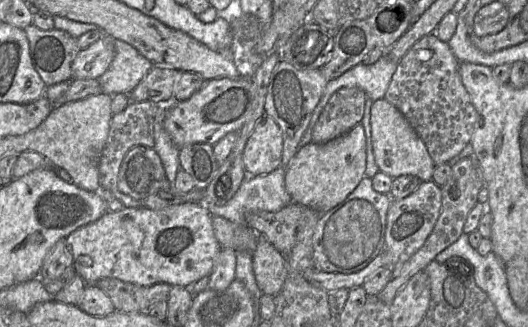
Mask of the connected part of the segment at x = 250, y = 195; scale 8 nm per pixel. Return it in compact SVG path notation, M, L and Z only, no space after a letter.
M279 166L265 175L245 172L238 191L226 204L218 206L203 197L199 202L212 216L221 216L236 224L246 224L250 211L277 212L292 201L285 186L286 167Z

